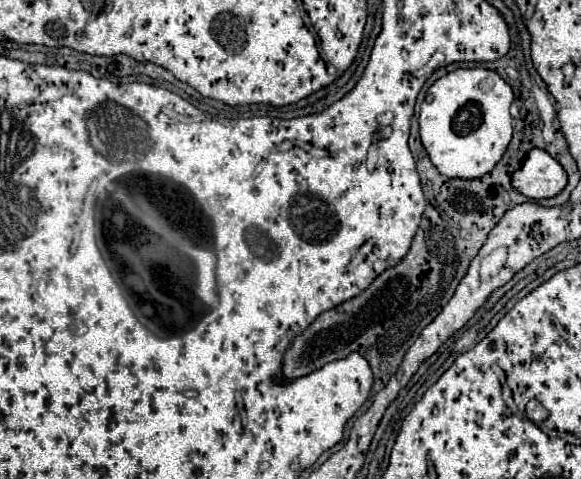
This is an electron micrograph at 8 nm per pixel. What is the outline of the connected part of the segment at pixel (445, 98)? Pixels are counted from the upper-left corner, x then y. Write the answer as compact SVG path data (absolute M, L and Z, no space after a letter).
M457 69L437 79L431 85L429 95L433 99L421 103L419 127L421 143L437 171L449 179L477 179L491 173L493 167L501 161L513 133L513 117L509 113L509 107L513 103L513 91L509 83L489 69Z

